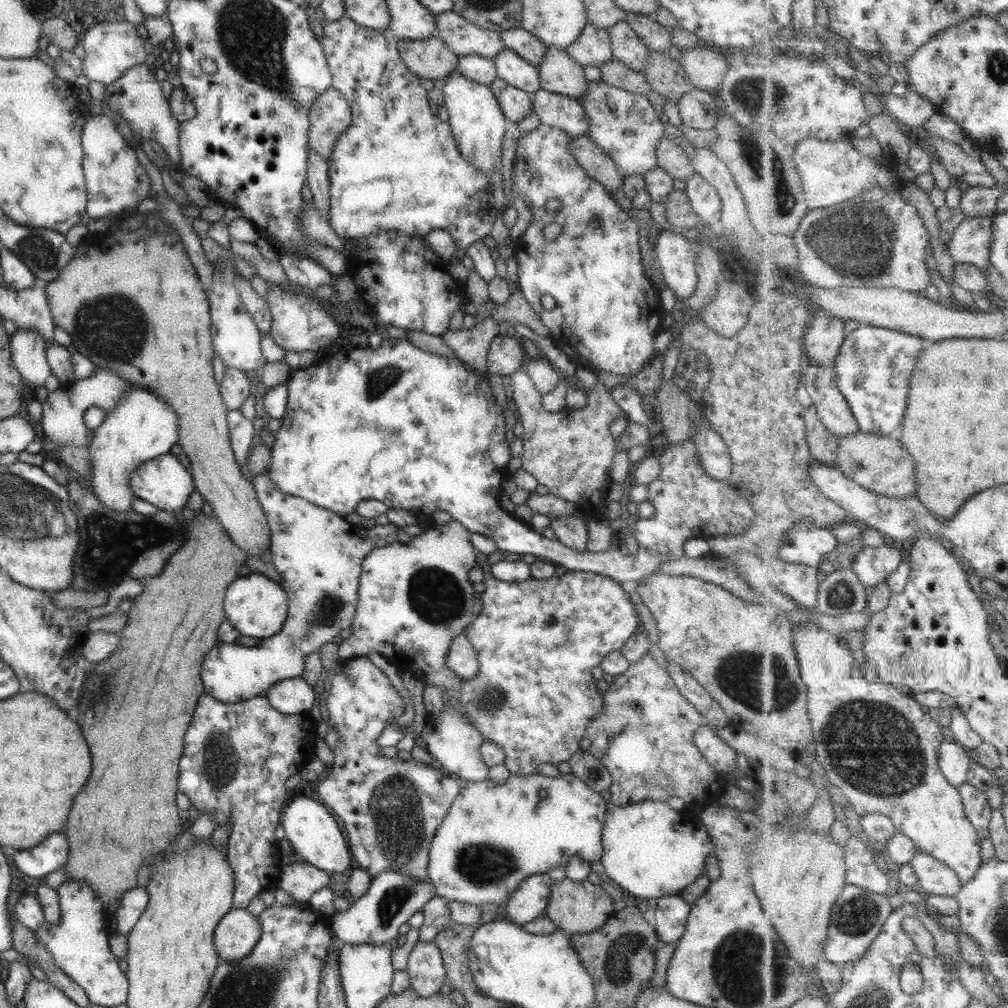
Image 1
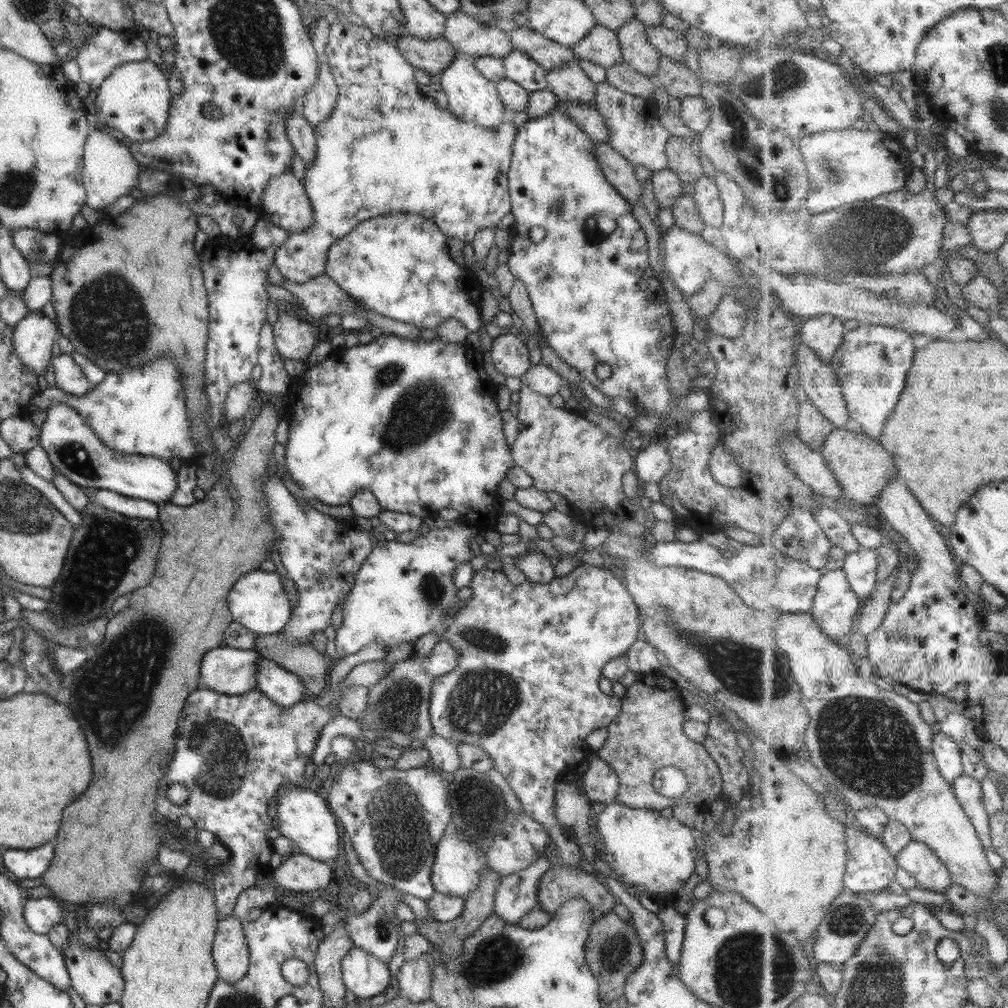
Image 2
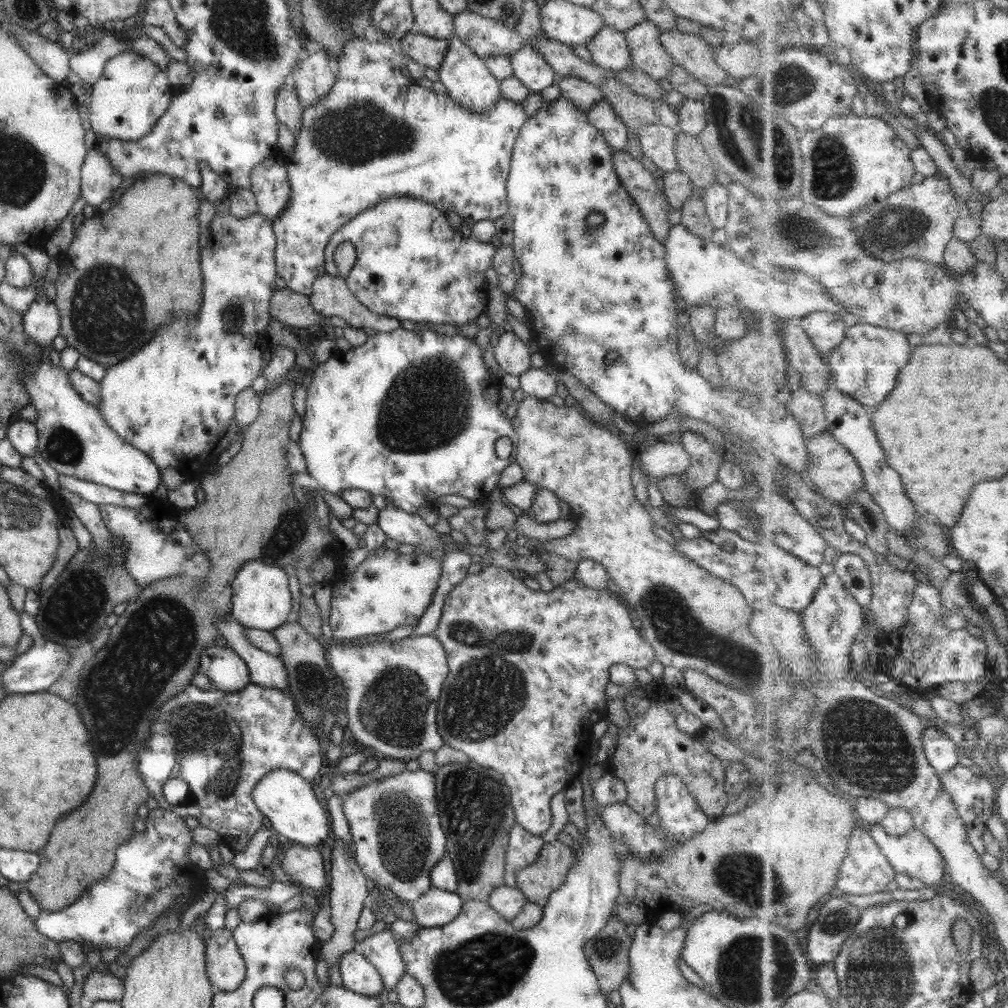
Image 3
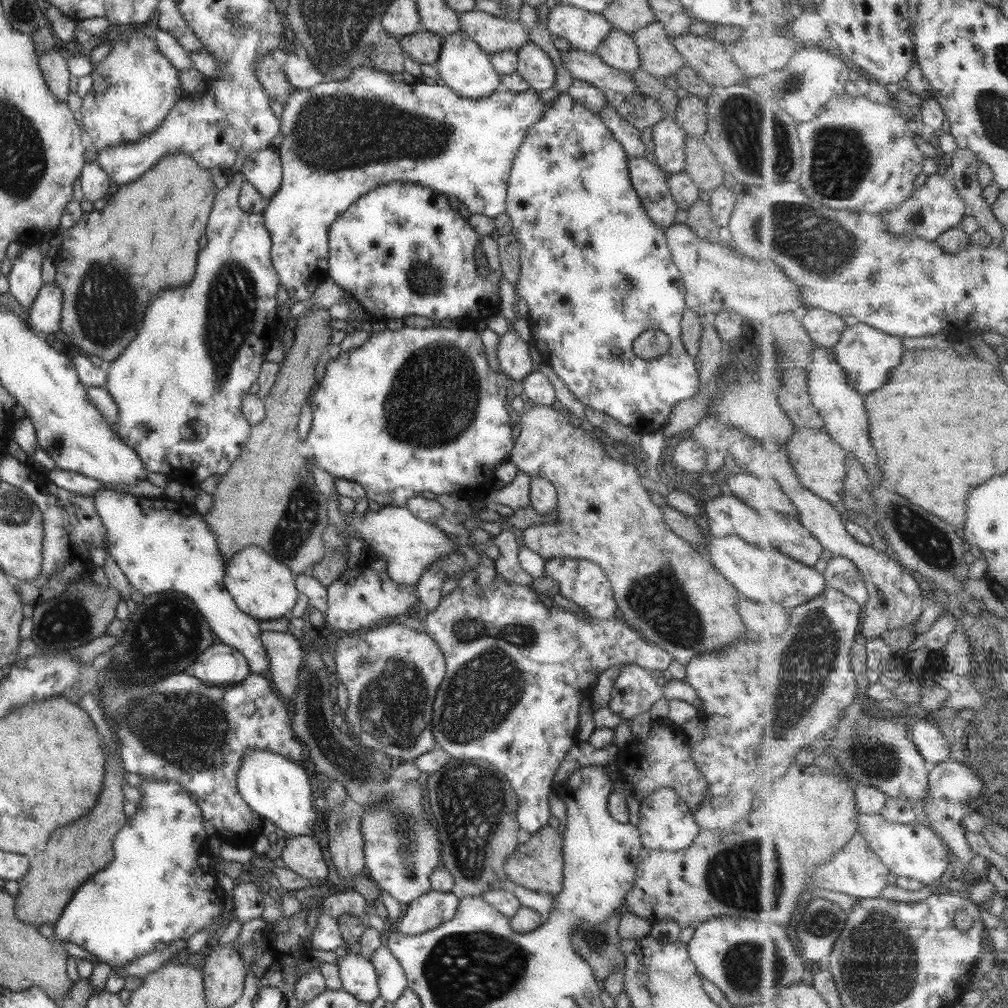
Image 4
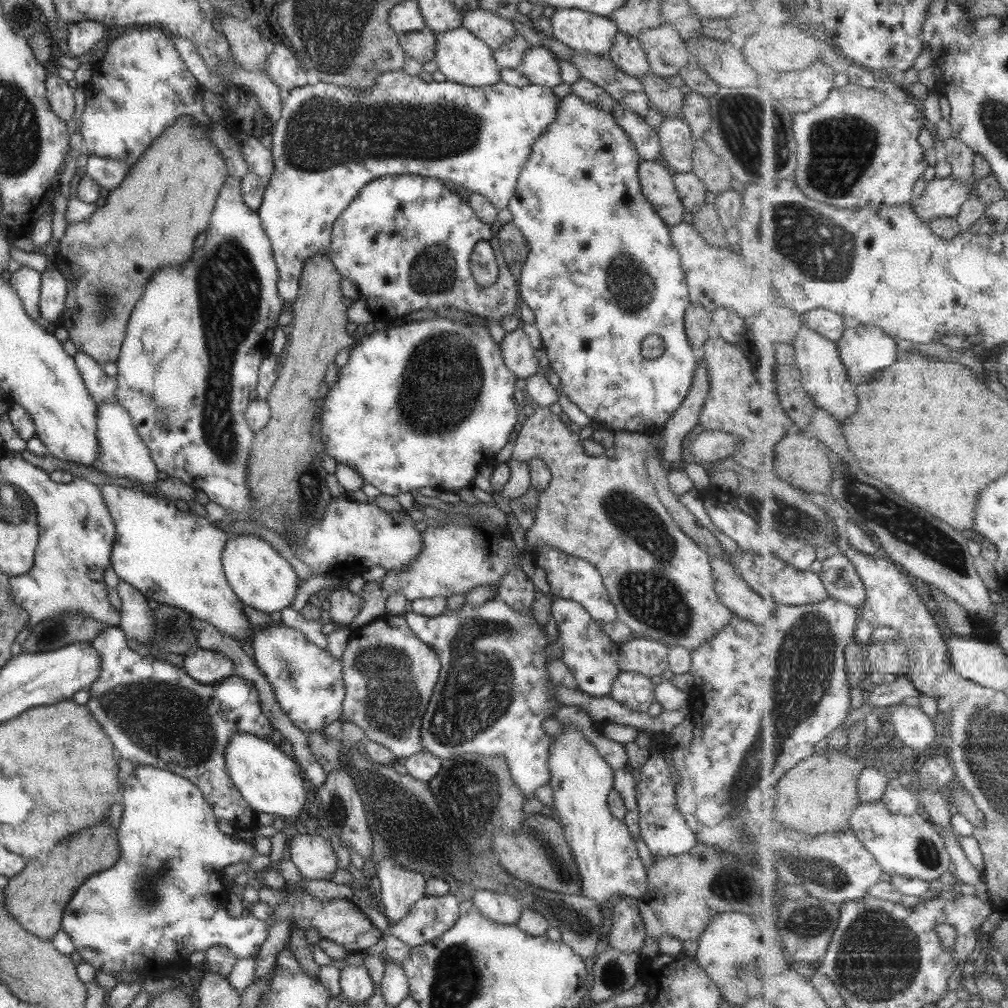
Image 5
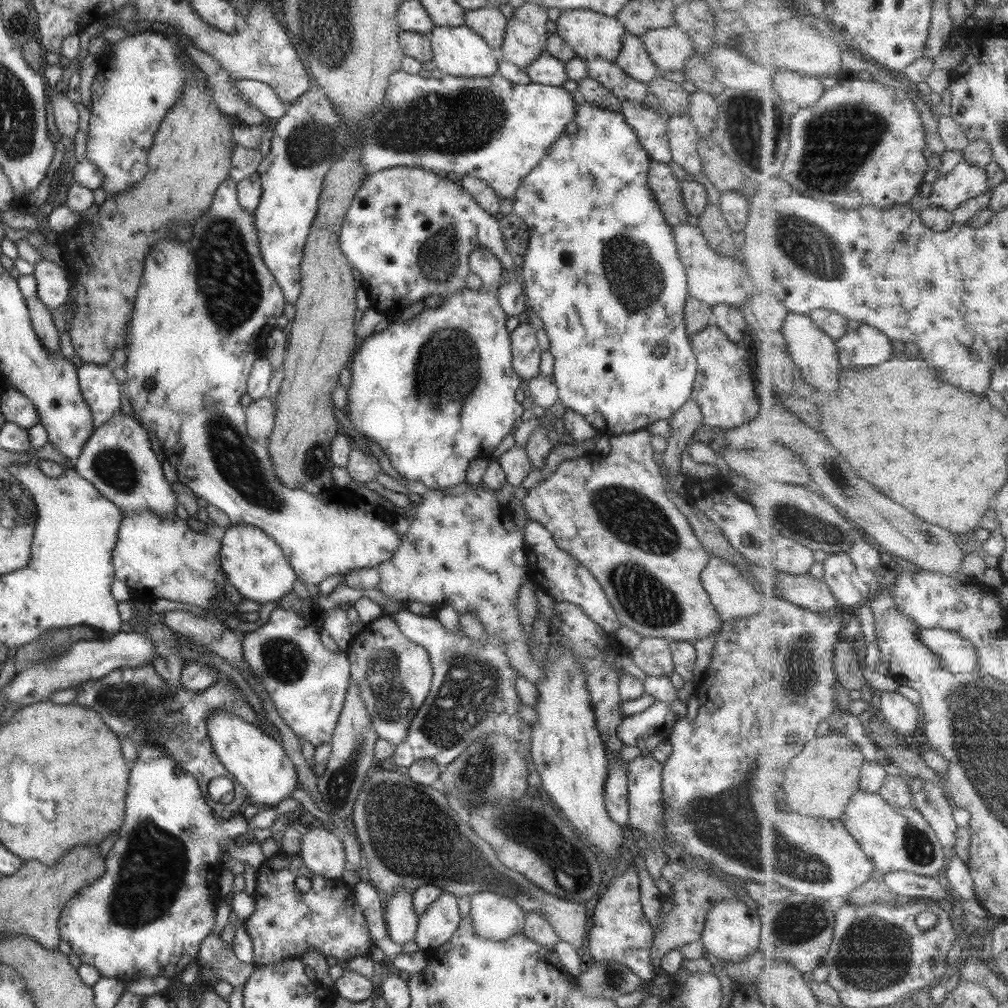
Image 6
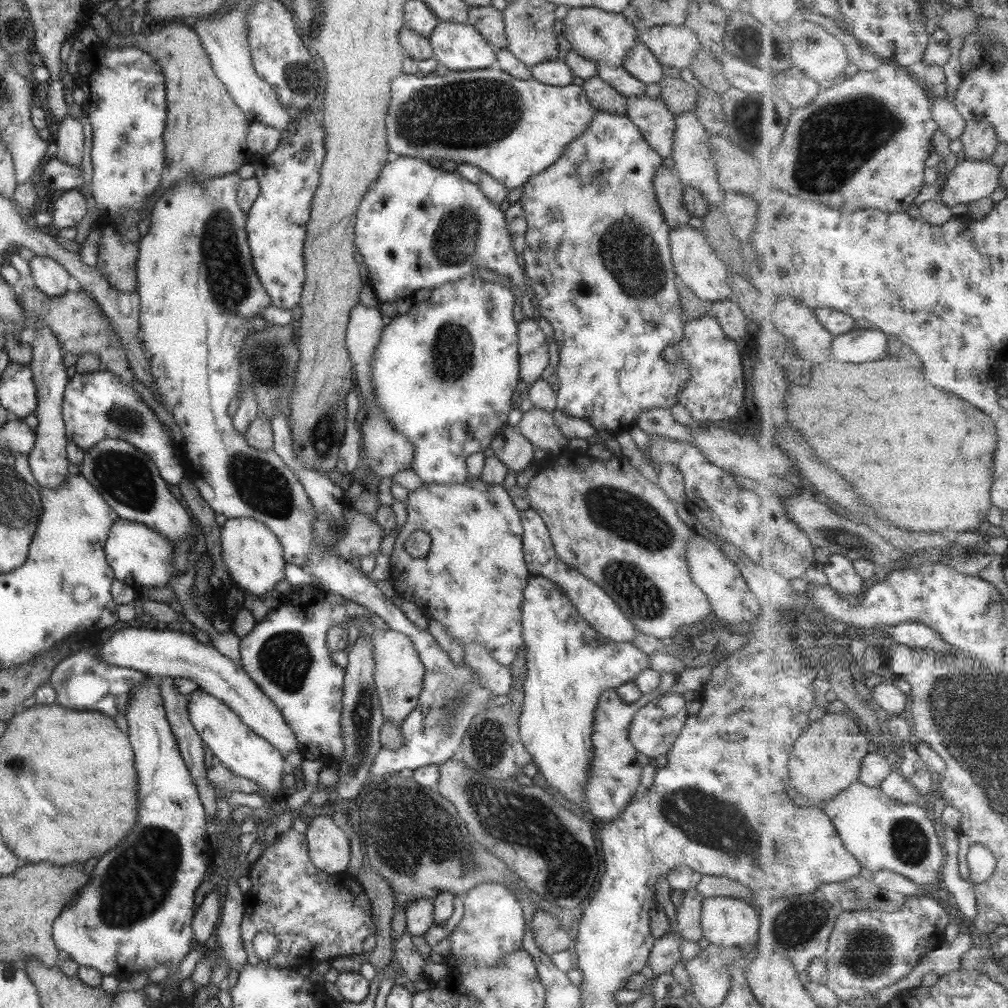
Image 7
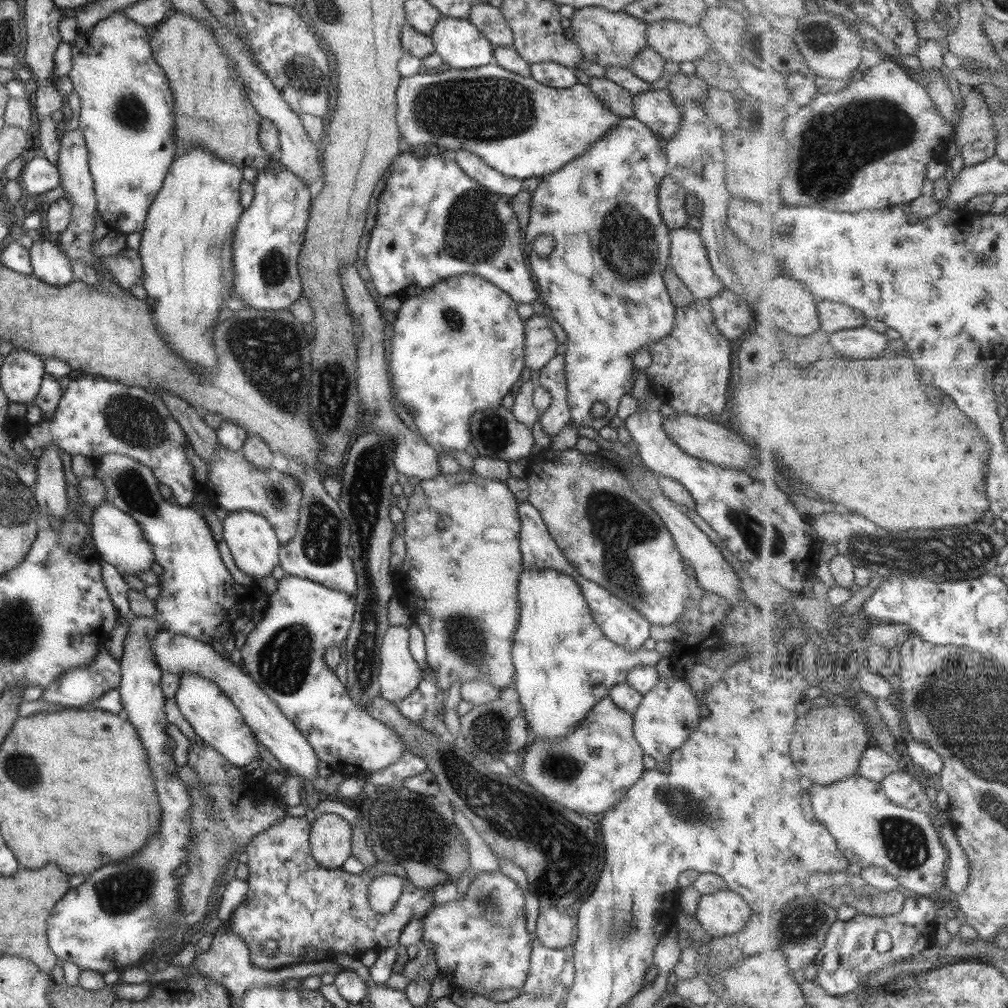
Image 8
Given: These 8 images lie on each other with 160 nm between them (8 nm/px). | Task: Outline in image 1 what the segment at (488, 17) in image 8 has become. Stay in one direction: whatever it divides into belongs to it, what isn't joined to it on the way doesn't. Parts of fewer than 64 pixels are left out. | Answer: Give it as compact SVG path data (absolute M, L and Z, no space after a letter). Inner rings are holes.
M448 11L434 15L437 36L456 57L476 55L493 60L504 46L499 33L487 31Z

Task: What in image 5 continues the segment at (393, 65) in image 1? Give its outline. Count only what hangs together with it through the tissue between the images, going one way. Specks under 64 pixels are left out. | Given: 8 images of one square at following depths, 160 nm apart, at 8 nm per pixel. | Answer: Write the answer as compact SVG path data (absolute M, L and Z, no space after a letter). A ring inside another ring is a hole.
M387 71L377 76L376 83L370 86L369 90L354 92L346 86L337 84L327 84L323 82L315 83L314 85L305 85L299 88L290 90L289 93L281 100L281 110L279 118L273 125L271 130L271 158L273 161L273 170L270 172L260 205L257 207L261 228L265 236L269 239L272 257L278 279L276 289L278 295L283 301L292 303L298 291L298 278L301 274L301 268L305 264L305 259L314 255L317 251L325 251L330 245L330 232L332 231L333 223L341 214L342 210L356 197L357 191L370 180L387 176L387 175L402 175L414 174L437 180L451 180L457 186L462 186L467 192L480 194L484 196L495 209L500 210L509 206L508 201L513 194L518 174L521 168L527 162L529 153L531 152L533 143L541 137L545 132L545 126L551 124L558 113L560 99L555 96L550 88L546 86L537 86L529 83L527 86L509 86L506 82L499 79L496 83L487 86L465 86L456 82L425 82L419 77L407 75L404 71Z

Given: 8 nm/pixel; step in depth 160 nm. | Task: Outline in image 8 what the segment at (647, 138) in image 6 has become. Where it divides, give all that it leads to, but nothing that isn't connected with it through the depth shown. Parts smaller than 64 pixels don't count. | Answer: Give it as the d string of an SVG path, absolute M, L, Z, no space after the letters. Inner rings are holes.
M649 89L632 95L634 118L657 134L657 139L669 141L679 129L681 109L672 101L667 89Z

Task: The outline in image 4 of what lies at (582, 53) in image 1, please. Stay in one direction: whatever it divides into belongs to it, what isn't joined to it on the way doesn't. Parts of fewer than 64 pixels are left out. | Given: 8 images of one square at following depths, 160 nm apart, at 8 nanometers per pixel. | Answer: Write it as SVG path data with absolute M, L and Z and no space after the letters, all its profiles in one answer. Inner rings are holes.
M611 29L595 53L603 64L631 74L639 69L637 52L634 40L627 33Z

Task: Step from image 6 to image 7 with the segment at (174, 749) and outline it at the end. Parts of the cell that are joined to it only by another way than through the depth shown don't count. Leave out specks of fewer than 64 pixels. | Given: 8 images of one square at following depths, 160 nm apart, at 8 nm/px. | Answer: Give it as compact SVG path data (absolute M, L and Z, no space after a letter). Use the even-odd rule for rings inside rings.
M95 644L92 647L82 648L80 651L77 651L74 655L65 657L63 660L60 660L50 672L49 678L47 680L47 683L51 685L54 688L55 691L55 703L57 703L59 706L62 706L63 708L75 710L75 711L99 711L103 714L109 715L111 718L113 718L117 712L120 712L124 715L124 710L126 709L126 702L128 701L129 691L137 686L141 681L144 681L144 678L147 677L147 675L137 672L136 670L130 669L130 668L123 668L120 666L110 665L109 663L106 663L105 661L100 661L99 659L96 659L96 649L97 645ZM207 748L204 749L204 767L206 770L206 777L212 784L213 788L221 788L223 791L237 791L237 792L258 792L260 788L256 782L252 780L243 780L243 778L235 778L229 769L223 766L222 762L213 756Z

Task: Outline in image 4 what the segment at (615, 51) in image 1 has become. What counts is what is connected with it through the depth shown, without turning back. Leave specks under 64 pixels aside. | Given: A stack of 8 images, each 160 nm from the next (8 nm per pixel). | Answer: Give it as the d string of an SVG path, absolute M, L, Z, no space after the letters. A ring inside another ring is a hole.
M654 21L629 36L638 50L639 69L652 77L663 78L685 66L661 22Z

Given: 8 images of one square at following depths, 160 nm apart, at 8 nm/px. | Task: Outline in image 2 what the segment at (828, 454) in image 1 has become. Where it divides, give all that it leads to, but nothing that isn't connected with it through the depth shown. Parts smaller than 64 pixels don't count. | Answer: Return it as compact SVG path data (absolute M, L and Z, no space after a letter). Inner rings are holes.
M804 396L797 433L813 450L821 452L828 434L837 427L816 407L816 404Z

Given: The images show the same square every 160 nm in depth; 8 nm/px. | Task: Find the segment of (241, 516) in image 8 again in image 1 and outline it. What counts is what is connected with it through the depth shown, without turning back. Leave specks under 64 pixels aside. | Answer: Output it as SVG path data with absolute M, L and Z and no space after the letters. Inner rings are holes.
M242 572L226 588L223 610L231 626L243 636L266 639L280 630L287 617L287 598L279 584L264 575Z

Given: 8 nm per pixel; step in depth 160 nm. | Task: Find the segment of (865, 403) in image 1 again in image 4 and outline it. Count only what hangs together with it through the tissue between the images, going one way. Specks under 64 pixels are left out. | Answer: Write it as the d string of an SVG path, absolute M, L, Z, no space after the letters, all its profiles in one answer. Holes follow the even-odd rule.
M859 323L851 325L844 330L841 340L834 346L832 351L835 354L837 362L848 372L850 385L853 385L861 395L868 395L886 384L892 370L896 369L902 363L907 347L909 347L909 344L906 339L893 334L887 334L877 327Z

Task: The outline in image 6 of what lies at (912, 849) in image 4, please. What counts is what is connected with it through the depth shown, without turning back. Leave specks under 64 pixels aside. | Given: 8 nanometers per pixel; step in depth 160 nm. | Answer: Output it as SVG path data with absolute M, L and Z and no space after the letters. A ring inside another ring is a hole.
M859 790L840 819L881 874L907 871L938 878L948 865L943 843L924 814L915 807L907 810L888 803L879 793Z

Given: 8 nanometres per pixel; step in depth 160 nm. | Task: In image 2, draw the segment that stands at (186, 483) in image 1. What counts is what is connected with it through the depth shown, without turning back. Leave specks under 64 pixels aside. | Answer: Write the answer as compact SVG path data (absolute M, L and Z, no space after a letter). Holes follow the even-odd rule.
M51 403L44 413L46 417L38 430L38 445L45 451L57 475L79 487L110 490L155 505L169 504L169 498L175 492L176 476L169 461L154 456L120 453L103 445L82 416L68 404Z

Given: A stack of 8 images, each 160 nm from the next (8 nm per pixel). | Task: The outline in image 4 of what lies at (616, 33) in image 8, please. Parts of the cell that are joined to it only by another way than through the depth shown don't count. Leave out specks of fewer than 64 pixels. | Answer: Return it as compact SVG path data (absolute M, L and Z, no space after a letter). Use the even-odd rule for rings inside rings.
M557 5L547 16L547 33L565 39L573 48L595 53L612 27L599 14L570 5Z

